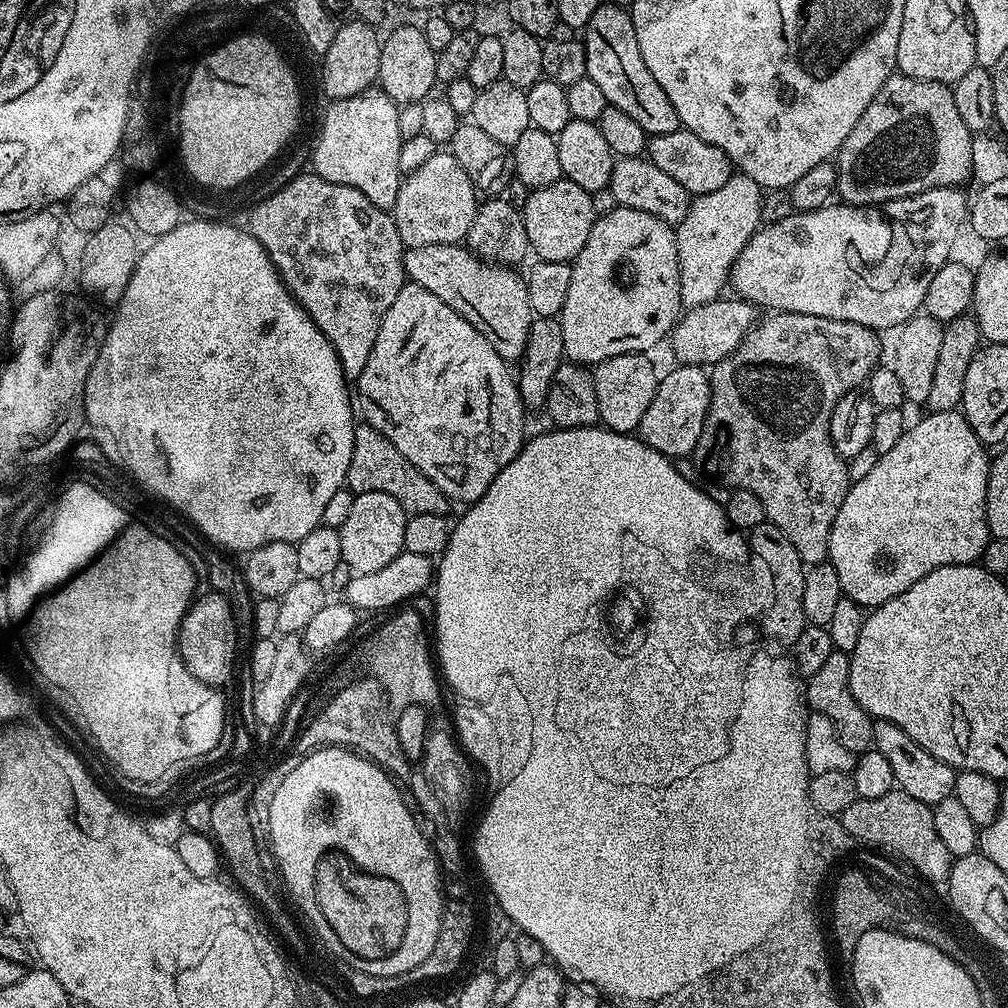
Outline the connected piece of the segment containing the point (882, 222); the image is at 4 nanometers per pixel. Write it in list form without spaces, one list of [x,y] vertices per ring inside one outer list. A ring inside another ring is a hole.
[[[959,187],[931,188],[901,200],[890,200],[883,207],[833,202],[818,210],[810,210],[809,212],[793,211],[792,216],[784,216],[781,220],[774,221],[773,224],[765,223],[756,229],[754,235],[746,242],[742,254],[738,254],[738,258],[734,262],[730,277],[730,288],[736,291],[733,293],[739,299],[747,300],[749,304],[759,306],[761,309],[763,309],[762,307],[768,308],[764,310],[797,312],[798,314],[810,314],[818,318],[845,320],[846,322],[861,324],[873,330],[881,330],[880,328],[899,329],[901,324],[912,319],[923,309],[926,290],[930,290],[930,282],[934,278],[934,274],[938,274],[938,270],[942,270],[942,266],[948,263],[953,255],[952,247],[955,246],[956,239],[960,236],[960,223],[963,225],[967,221],[970,211],[969,197],[964,197],[960,191]]]

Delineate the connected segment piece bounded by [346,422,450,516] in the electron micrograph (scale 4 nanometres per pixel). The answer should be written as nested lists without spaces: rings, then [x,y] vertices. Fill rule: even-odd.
[[[363,422],[354,427],[354,446],[350,454],[346,486],[353,494],[390,494],[390,498],[398,498],[404,511],[409,514],[448,516],[450,512],[450,501],[446,493],[438,490],[438,486],[434,486],[434,482],[430,482],[430,478],[426,478],[426,474],[422,474],[422,470],[418,470],[414,462],[406,462],[406,458],[402,458],[402,453],[396,449],[394,442],[390,442],[390,438]]]

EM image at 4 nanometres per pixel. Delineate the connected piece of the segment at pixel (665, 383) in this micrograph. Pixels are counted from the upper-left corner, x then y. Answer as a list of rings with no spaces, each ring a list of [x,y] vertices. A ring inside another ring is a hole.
[[[680,364],[673,372],[659,377],[654,402],[642,414],[642,422],[638,429],[639,439],[663,456],[691,457],[696,450],[696,443],[702,434],[702,426],[706,422],[706,414],[712,397],[712,381],[703,367],[695,364]]]

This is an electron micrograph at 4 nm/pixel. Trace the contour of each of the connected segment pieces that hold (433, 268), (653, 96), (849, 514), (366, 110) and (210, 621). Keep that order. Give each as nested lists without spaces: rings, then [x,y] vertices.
[[[439,244],[438,246],[418,246],[417,248],[407,249],[404,253],[404,275],[409,281],[418,286],[426,286],[426,290],[430,290],[430,294],[438,294],[438,298],[442,298],[442,302],[446,302],[446,306],[450,306],[458,313],[462,318],[466,318],[470,322],[470,326],[474,326],[474,330],[478,330],[478,334],[482,334],[482,338],[486,338],[486,342],[490,342],[490,346],[494,346],[494,350],[498,350],[498,354],[503,360],[509,362],[519,361],[520,357],[524,355],[526,350],[526,342],[528,341],[528,335],[532,329],[532,322],[534,319],[534,313],[530,306],[530,294],[526,290],[524,285],[525,277],[520,276],[515,267],[501,266],[493,264],[489,261],[480,259],[471,248],[467,246],[461,246],[460,244]]]
[[[601,2],[598,10],[590,17],[590,22],[582,30],[584,49],[586,50],[587,76],[606,94],[609,105],[618,110],[626,110],[634,122],[642,126],[645,134],[657,136],[681,131],[678,110],[666,98],[666,90],[658,86],[654,74],[646,70],[642,62],[642,50],[638,50],[638,34],[634,34],[632,13],[627,7]]]
[[[953,410],[951,412],[928,412],[917,422],[916,425],[905,427],[902,438],[898,443],[886,450],[886,454],[878,457],[874,470],[866,474],[866,478],[855,481],[849,487],[846,498],[838,510],[838,518],[834,518],[834,526],[830,530],[830,542],[828,543],[828,560],[838,570],[838,582],[840,591],[847,599],[860,605],[865,610],[877,608],[879,604],[890,602],[902,590],[910,590],[918,578],[926,578],[935,568],[950,566],[951,564],[974,564],[983,557],[984,548],[990,539],[986,518],[987,478],[990,456],[984,452],[986,445],[970,430],[970,422],[966,422],[963,411]]]
[[[373,86],[362,94],[354,94],[354,98],[334,100],[327,106],[329,108],[324,112],[324,121],[320,124],[320,137],[317,138],[316,149],[312,152],[311,171],[317,176],[326,178],[326,182],[338,182],[342,186],[350,186],[366,194],[366,198],[370,198],[374,206],[391,210],[396,204],[402,179],[398,166],[398,150],[401,142],[398,105],[379,87]]]
[[[209,593],[202,597],[199,595],[184,613],[178,626],[177,645],[192,676],[208,686],[220,688],[232,676],[240,632],[228,600],[220,593]]]

